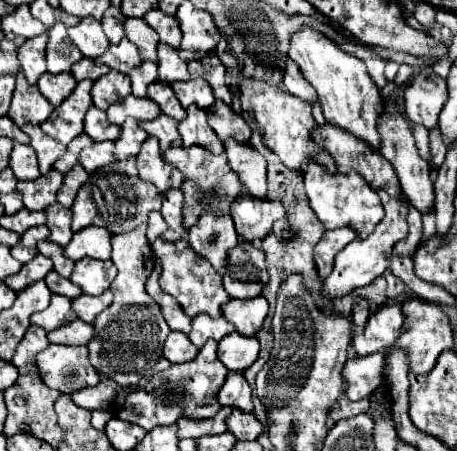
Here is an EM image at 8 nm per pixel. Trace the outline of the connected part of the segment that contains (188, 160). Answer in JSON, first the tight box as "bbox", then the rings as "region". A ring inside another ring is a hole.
{"bbox":[164,147,242,229],"region":[[[176,147],[164,151],[164,159],[172,161],[174,167],[178,167],[184,175],[184,183],[180,185],[180,191],[184,193],[184,209],[182,209],[182,221],[184,229],[190,229],[198,223],[202,213],[230,213],[230,205],[242,195],[242,183],[234,171],[228,171],[224,167],[222,157],[210,159],[208,151],[204,147]]]}

